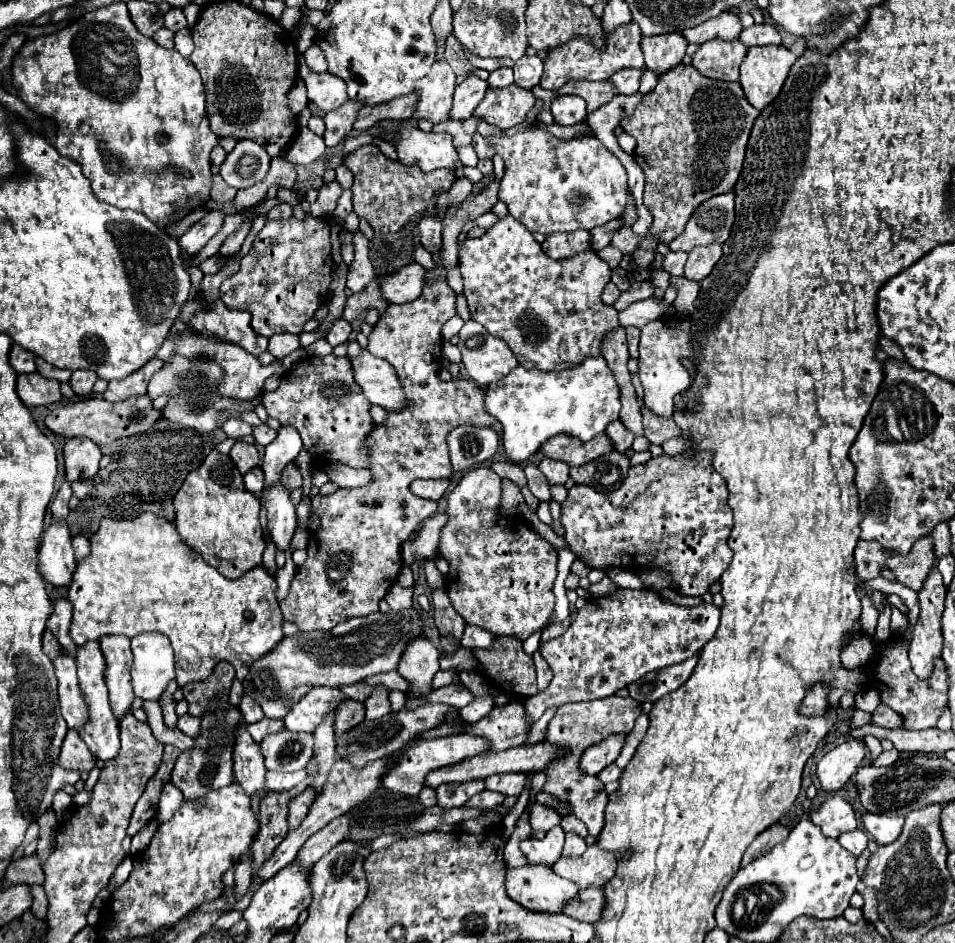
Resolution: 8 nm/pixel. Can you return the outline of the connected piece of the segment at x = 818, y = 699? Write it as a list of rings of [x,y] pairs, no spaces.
[[[829,682],[813,684],[799,706],[799,714],[803,716],[823,716],[829,710]]]

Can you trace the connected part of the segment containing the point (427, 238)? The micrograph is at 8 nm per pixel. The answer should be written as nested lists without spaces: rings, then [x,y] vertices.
[[[425,216],[417,224],[417,236],[421,240],[421,246],[429,250],[431,254],[437,254],[441,250],[439,244],[439,216]]]

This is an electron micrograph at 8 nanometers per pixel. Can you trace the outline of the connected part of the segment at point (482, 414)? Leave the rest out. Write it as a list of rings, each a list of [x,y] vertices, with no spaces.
[[[427,282],[423,286],[423,292],[417,300],[409,304],[395,304],[389,306],[379,322],[373,326],[373,332],[369,334],[369,346],[367,350],[387,360],[401,380],[401,386],[411,400],[411,404],[401,412],[393,414],[389,412],[389,418],[383,426],[375,426],[371,432],[371,472],[373,482],[363,488],[341,488],[339,492],[331,496],[317,494],[313,498],[313,508],[321,516],[321,528],[311,534],[309,546],[307,546],[307,560],[301,568],[297,568],[295,578],[291,582],[289,596],[279,604],[283,618],[293,622],[299,630],[331,630],[335,624],[341,624],[343,620],[355,618],[355,616],[369,616],[373,612],[379,612],[379,600],[389,592],[389,588],[395,584],[399,570],[401,570],[401,544],[409,540],[409,536],[415,532],[415,528],[437,512],[437,502],[425,500],[415,496],[409,486],[411,482],[419,478],[447,478],[451,476],[451,464],[449,464],[449,452],[447,452],[447,434],[451,428],[473,424],[473,426],[491,426],[495,424],[495,418],[483,408],[483,388],[475,384],[473,380],[449,380],[443,382],[439,378],[439,370],[443,366],[443,354],[441,354],[441,328],[443,324],[453,318],[455,312],[455,292],[443,282]]]

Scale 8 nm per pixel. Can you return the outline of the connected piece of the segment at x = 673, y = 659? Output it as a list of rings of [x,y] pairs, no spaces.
[[[621,588],[609,596],[589,598],[565,634],[539,644],[543,660],[553,670],[553,679],[545,692],[525,700],[529,720],[539,720],[551,706],[613,696],[647,672],[673,666],[699,654],[703,644],[715,636],[719,618],[721,610],[713,603],[685,608],[663,600],[651,590]]]

